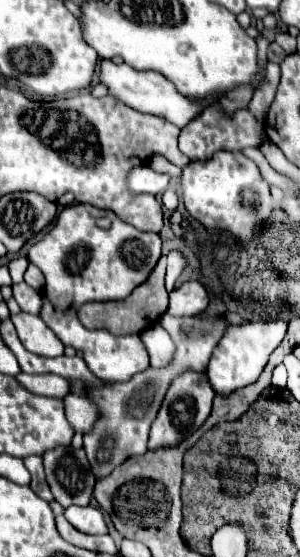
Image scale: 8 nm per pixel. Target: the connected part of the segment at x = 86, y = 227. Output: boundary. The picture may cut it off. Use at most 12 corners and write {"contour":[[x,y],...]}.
{"contour":[[88,203],[28,251],[42,311],[128,297],[158,233]]}

